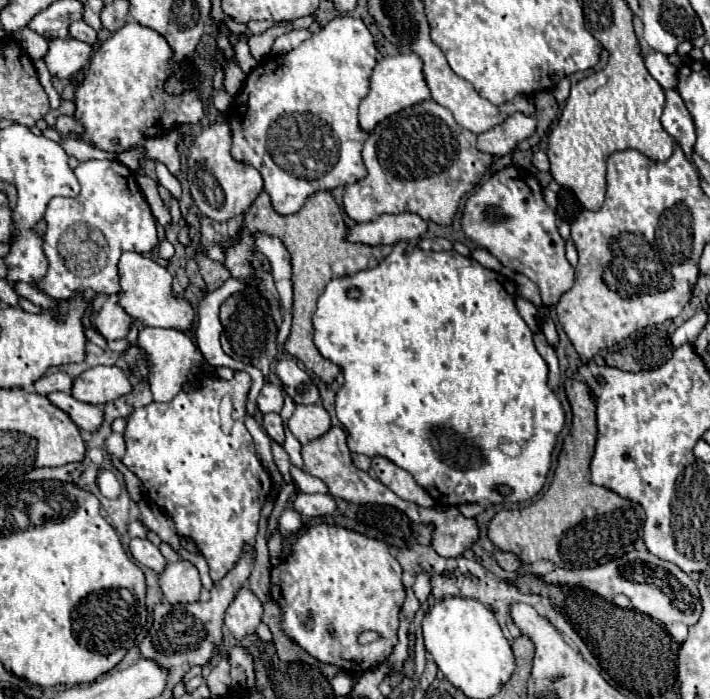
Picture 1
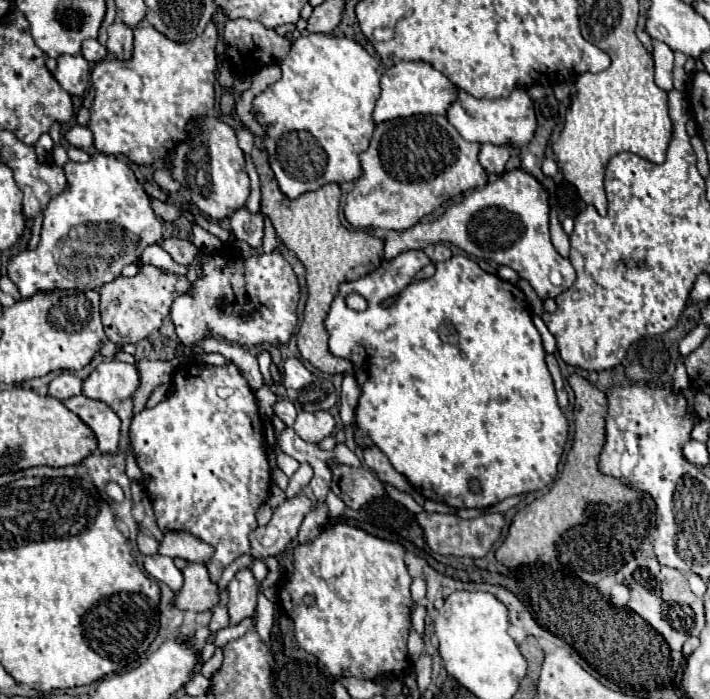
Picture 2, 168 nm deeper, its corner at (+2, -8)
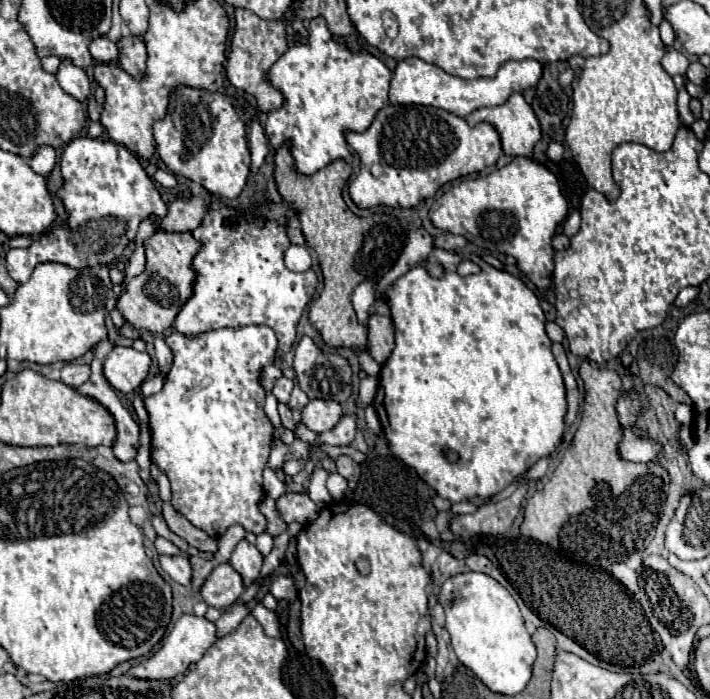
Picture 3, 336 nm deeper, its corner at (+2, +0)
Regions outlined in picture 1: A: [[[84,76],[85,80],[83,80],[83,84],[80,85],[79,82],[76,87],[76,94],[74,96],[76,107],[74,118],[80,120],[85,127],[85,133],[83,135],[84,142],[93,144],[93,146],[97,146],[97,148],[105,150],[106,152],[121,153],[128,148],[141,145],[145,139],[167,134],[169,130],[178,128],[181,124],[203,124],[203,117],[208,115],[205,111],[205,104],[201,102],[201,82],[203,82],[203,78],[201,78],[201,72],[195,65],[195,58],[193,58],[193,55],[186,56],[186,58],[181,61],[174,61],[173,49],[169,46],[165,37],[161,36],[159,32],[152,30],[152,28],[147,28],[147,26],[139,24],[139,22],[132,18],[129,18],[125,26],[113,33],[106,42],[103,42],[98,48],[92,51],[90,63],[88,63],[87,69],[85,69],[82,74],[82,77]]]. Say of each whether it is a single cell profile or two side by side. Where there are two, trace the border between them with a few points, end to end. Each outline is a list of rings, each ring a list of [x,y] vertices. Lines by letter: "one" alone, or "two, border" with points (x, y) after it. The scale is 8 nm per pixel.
A: one

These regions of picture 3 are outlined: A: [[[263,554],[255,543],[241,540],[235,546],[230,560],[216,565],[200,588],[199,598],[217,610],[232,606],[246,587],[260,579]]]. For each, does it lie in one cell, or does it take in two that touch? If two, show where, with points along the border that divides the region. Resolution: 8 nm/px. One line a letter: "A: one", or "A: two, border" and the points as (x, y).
A: two, border (229, 561), (230, 565), (242, 577), (242, 582), (246, 586)

